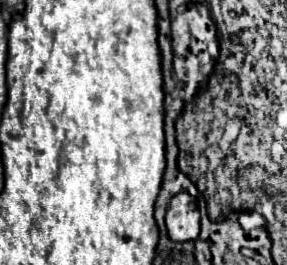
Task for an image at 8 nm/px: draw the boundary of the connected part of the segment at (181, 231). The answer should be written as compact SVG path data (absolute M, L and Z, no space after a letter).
M177 193L171 199L165 225L171 241L195 241L199 237L199 209L189 193Z

